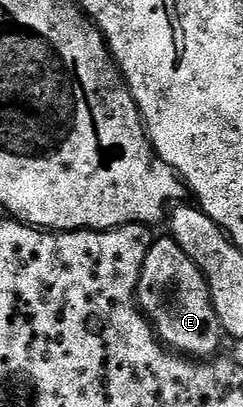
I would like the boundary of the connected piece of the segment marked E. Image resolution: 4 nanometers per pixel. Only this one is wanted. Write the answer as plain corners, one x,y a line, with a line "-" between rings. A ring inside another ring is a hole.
164,235
161,241
160,238
153,240
136,288
136,300
144,316
151,321
152,328
156,330
157,338
163,341
169,349
192,359
211,359
221,352
220,320
214,311
214,303
206,279
202,271
192,262
190,255
186,255
186,251
178,247
178,243
172,240
171,236

